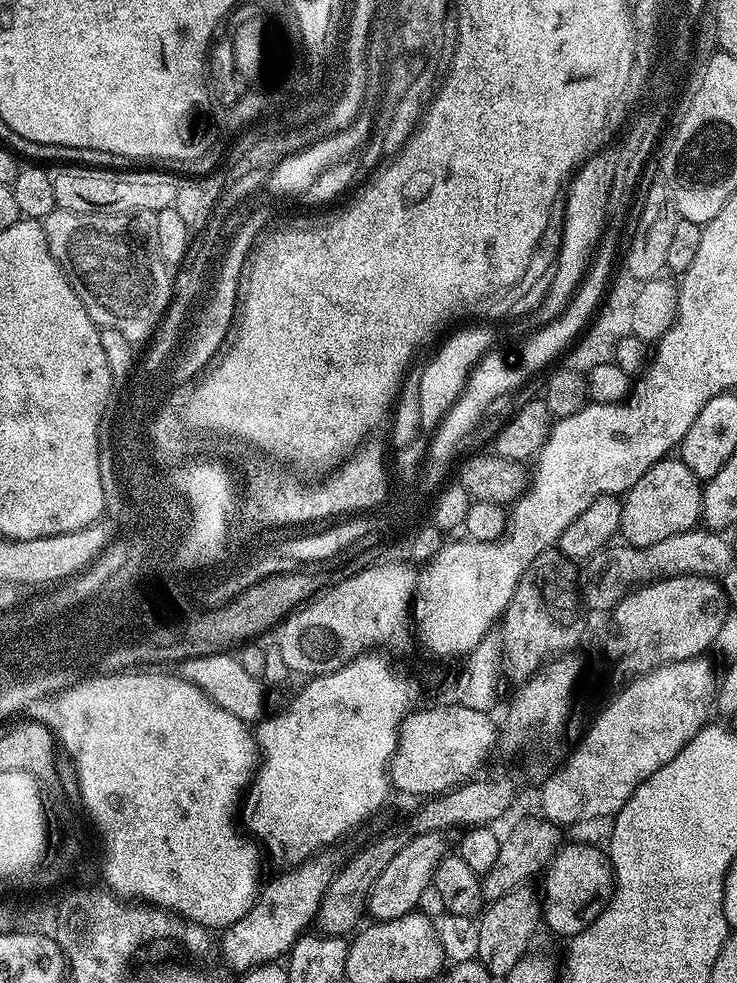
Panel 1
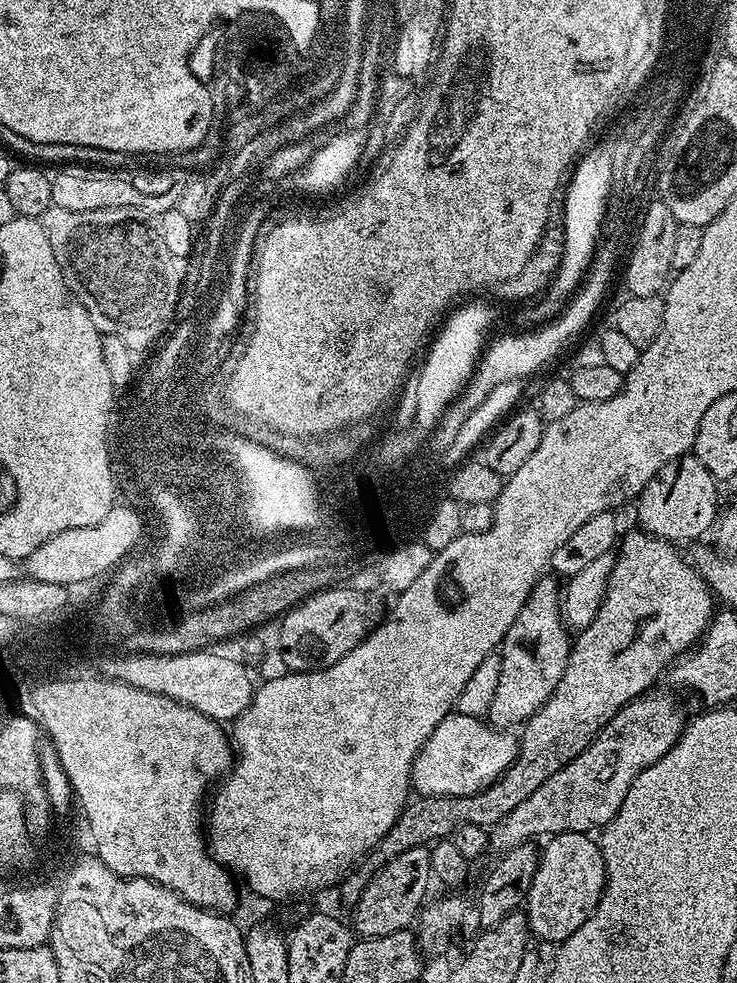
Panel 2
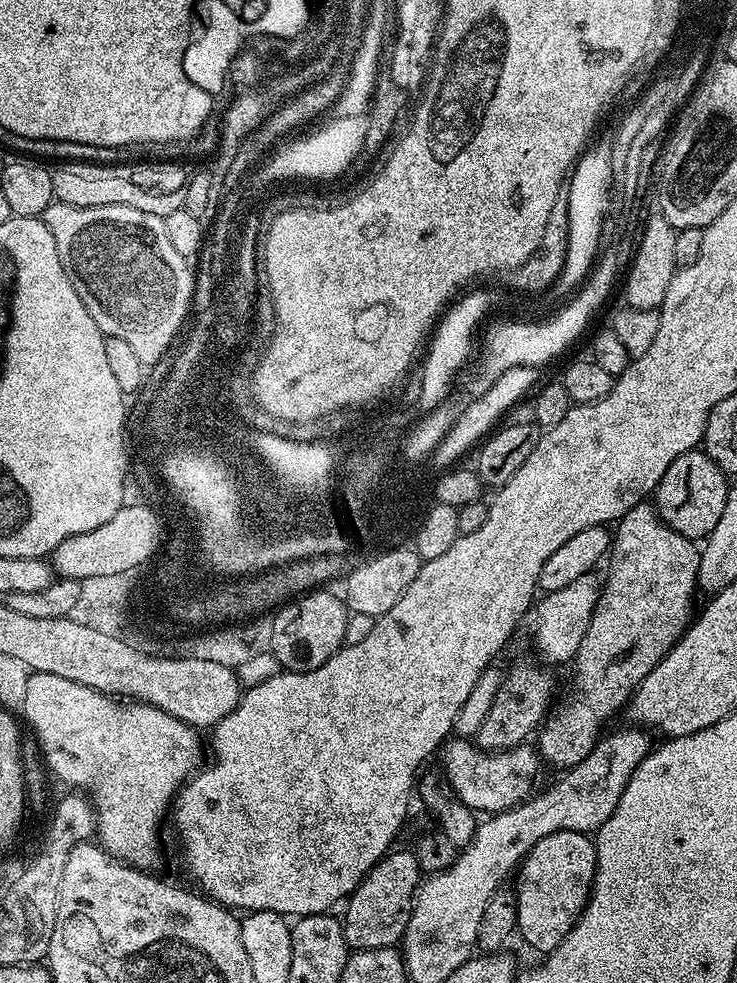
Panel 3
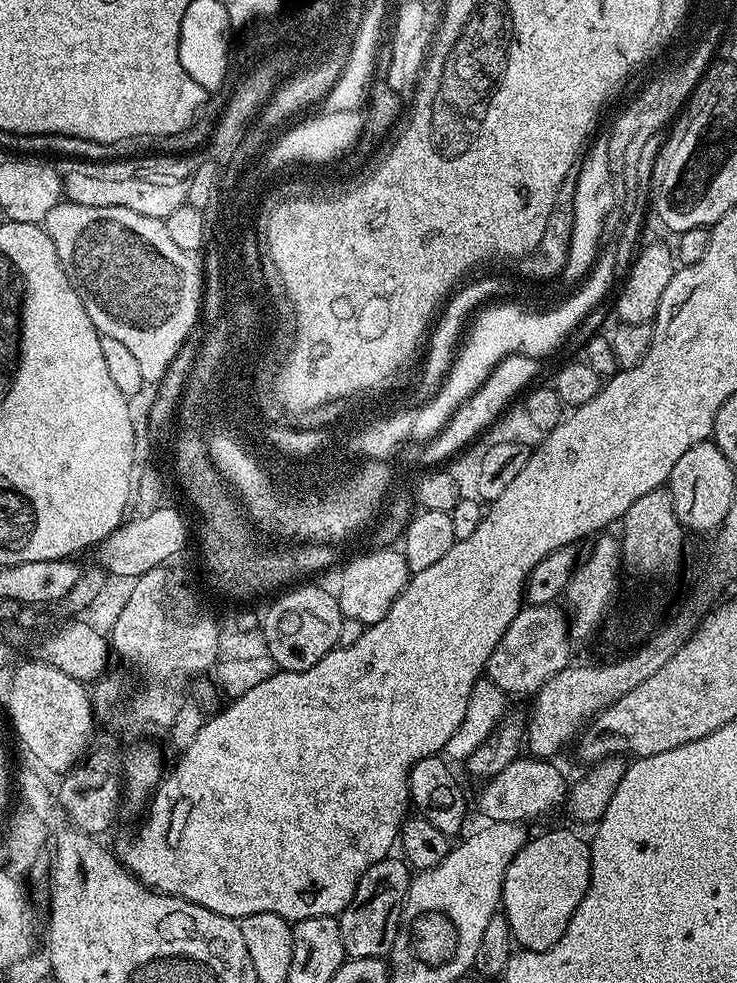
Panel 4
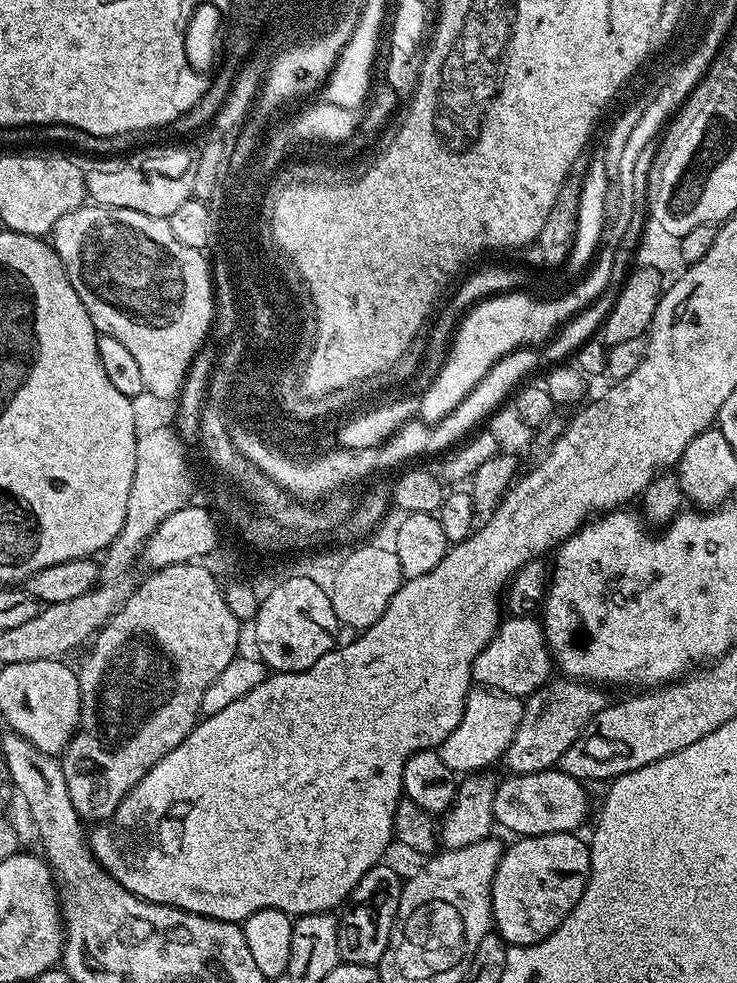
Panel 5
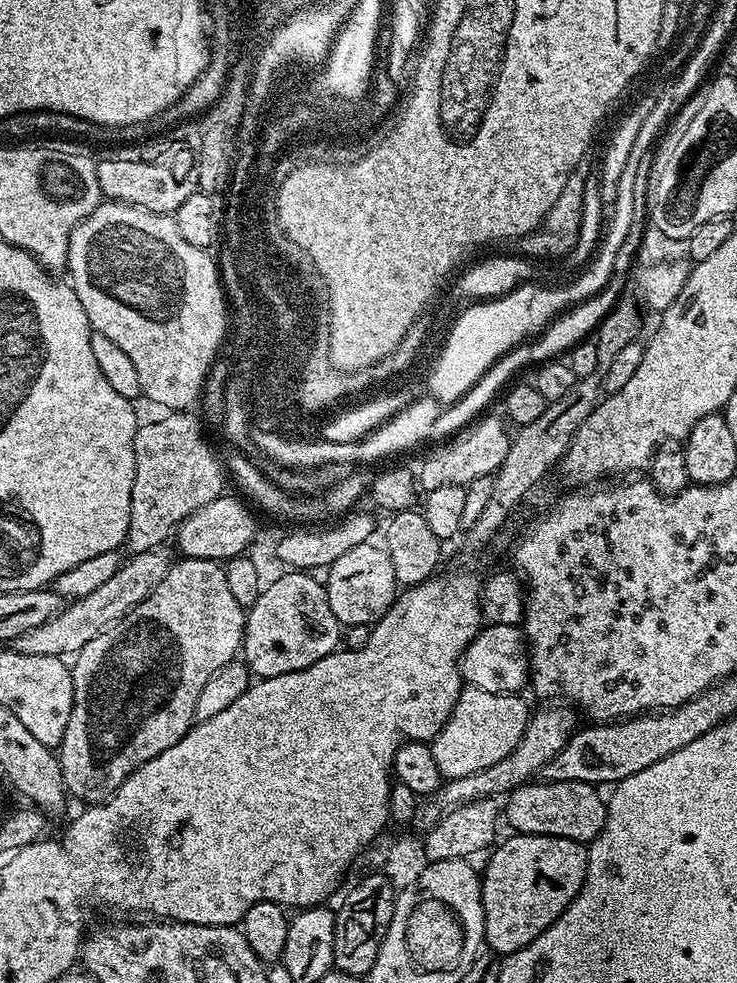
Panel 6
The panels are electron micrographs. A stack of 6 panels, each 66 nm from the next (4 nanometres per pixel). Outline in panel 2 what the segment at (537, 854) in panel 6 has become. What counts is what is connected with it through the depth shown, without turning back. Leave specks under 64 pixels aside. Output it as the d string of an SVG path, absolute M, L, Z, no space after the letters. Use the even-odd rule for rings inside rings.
M559 832L547 841L545 848L539 849L540 861L538 870L534 874L534 882L530 882L530 890L526 897L526 915L528 931L533 937L540 940L549 940L553 946L564 943L598 906L604 893L604 855L599 843L586 832Z

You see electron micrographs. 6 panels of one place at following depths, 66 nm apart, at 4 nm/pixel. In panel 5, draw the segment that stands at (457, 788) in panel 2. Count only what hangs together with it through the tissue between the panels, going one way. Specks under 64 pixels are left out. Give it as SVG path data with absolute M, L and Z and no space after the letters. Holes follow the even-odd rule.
M559 767L547 768L534 774L512 774L509 780L500 780L496 786L496 797L494 798L494 814L496 824L504 827L508 832L516 832L517 837L541 836L542 834L562 834L563 832L579 833L584 819L588 816L588 792L583 783L574 779L570 774L560 771Z

